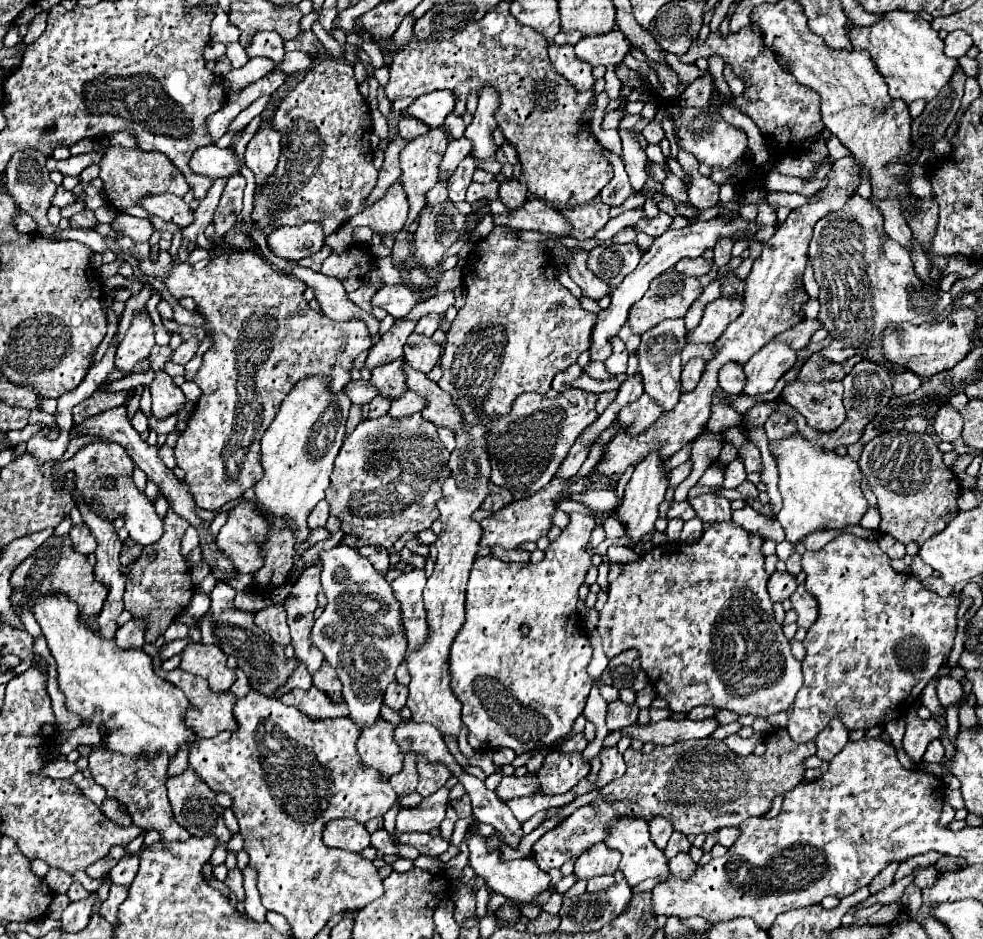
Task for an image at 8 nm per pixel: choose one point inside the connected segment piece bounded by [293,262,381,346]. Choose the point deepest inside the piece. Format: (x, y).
(334, 302)

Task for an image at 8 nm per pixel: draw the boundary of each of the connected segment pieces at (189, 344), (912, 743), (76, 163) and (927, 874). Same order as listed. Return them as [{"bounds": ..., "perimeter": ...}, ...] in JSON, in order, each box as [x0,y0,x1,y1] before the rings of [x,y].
[{"bounds":[173,338,199,364],"perimeter":[[[189,338],[185,340],[175,352],[173,352],[173,362],[175,364],[187,364],[195,354],[197,354],[197,348],[199,348],[199,340],[197,338]]]},{"bounds":[903,710,941,762],"perimeter":[[[911,710],[907,714],[907,732],[903,736],[903,748],[907,752],[907,756],[911,758],[911,762],[921,762],[921,756],[925,754],[925,748],[931,740],[941,736],[941,724],[933,718],[929,720],[921,720],[915,710]]]},{"bounds":[47,150,103,176],"perimeter":[[[103,150],[101,152],[89,152],[89,154],[79,154],[79,156],[71,156],[67,160],[55,160],[49,158],[47,160],[47,168],[49,170],[59,170],[65,176],[79,176],[89,164],[95,164],[103,158]]]},{"bounds":[915,866,939,888],"perimeter":[[[929,866],[929,868],[917,868],[915,884],[919,888],[929,888],[929,886],[933,886],[937,882],[937,878],[939,878],[939,872],[933,866]]]}]

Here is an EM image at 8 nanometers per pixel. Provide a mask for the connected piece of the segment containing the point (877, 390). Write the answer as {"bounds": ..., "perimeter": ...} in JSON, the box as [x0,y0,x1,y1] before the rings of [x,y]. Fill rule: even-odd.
{"bounds":[777,360,893,450],"perimeter":[[[861,360],[859,364],[855,364],[855,368],[843,378],[843,386],[845,386],[843,404],[845,404],[845,410],[847,410],[847,418],[845,418],[845,422],[835,432],[819,432],[819,430],[807,426],[803,416],[799,416],[795,410],[791,410],[785,402],[777,404],[777,412],[787,412],[789,416],[795,416],[799,432],[803,436],[807,436],[807,440],[815,440],[815,444],[819,444],[821,448],[835,450],[839,446],[851,446],[851,444],[855,444],[861,438],[865,426],[877,416],[877,412],[887,406],[887,402],[893,396],[893,390],[891,390],[891,376],[885,370],[885,366],[877,364],[877,362],[869,362],[869,360]]]}

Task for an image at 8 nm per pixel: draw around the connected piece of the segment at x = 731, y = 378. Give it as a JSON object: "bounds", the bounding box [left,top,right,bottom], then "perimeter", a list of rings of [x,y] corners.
{"bounds":[719,364,745,396],"perimeter":[[[727,364],[727,368],[723,368],[723,372],[719,372],[719,386],[729,396],[743,394],[743,386],[745,386],[743,368],[739,368],[737,364]]]}

